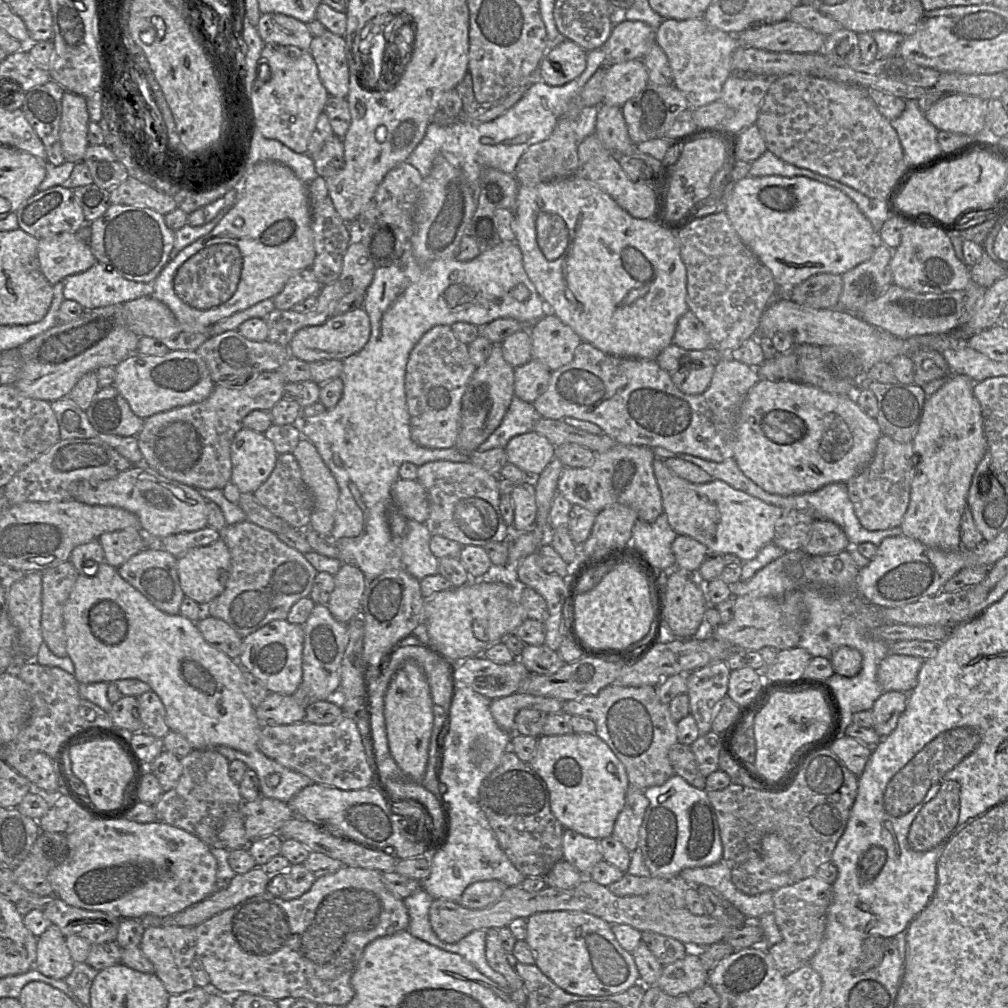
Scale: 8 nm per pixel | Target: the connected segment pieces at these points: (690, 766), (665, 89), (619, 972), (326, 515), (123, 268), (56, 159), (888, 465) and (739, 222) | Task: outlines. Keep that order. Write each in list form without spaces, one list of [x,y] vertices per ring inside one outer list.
[[[676,743],[670,748],[668,757],[676,775],[695,788],[706,789],[706,777],[700,773],[690,746]]]
[[[648,83],[636,96],[629,99],[622,107],[628,133],[635,145],[653,139],[663,139],[664,133],[670,129],[675,119],[689,108],[683,93],[674,85],[660,86]]]
[[[581,911],[539,912],[527,918],[529,948],[534,952],[536,966],[557,986],[568,993],[579,996],[608,996],[625,992],[640,982],[640,975],[632,953],[617,941],[612,925]]]
[[[301,438],[292,454],[313,496],[314,506],[309,527],[323,537],[331,537],[339,496],[337,482],[308,439]]]
[[[111,204],[101,217],[90,223],[90,229],[89,246],[97,262],[128,280],[151,284],[171,259],[175,231],[167,227],[164,215],[153,209]]]
[[[55,81],[26,92],[21,110],[42,141],[47,162],[59,166],[65,162],[60,142],[61,101],[65,90]]]
[[[882,434],[871,462],[846,483],[855,514],[865,529],[878,531],[901,525],[910,501],[912,475],[912,442],[898,442]]]
[[[745,177],[725,193],[722,211],[741,241],[770,270],[777,287],[794,287],[816,274],[843,275],[869,260],[882,243],[871,222],[849,196],[806,177]]]

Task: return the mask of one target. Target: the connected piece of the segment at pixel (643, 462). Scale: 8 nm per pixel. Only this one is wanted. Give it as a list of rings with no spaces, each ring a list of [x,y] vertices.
[[[616,444],[603,453],[595,453],[594,463],[586,468],[564,467],[558,480],[558,493],[572,505],[599,513],[612,504],[632,508],[639,520],[652,523],[663,511],[662,496],[655,479],[653,461],[656,456],[652,448]]]

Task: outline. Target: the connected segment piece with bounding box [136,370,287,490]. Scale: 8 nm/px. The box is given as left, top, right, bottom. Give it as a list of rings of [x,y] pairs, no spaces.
[[[279,370],[265,371],[242,386],[231,385],[236,383],[215,384],[211,394],[201,402],[176,407],[146,418],[136,436],[144,464],[170,480],[195,489],[222,490],[231,482],[231,443],[235,434],[243,428],[244,417],[254,410],[270,411],[283,398],[286,383]]]

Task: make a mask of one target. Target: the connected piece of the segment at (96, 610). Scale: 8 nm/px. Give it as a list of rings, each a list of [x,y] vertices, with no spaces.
[[[105,561],[93,576],[78,574],[63,608],[63,626],[67,656],[73,662],[79,684],[112,683],[138,679],[148,684],[161,699],[170,731],[184,737],[193,749],[227,746],[243,753],[258,750],[261,727],[255,708],[243,693],[242,667],[222,651],[212,647],[201,635],[197,623],[177,614],[169,615],[156,608],[144,595],[125,581]]]

